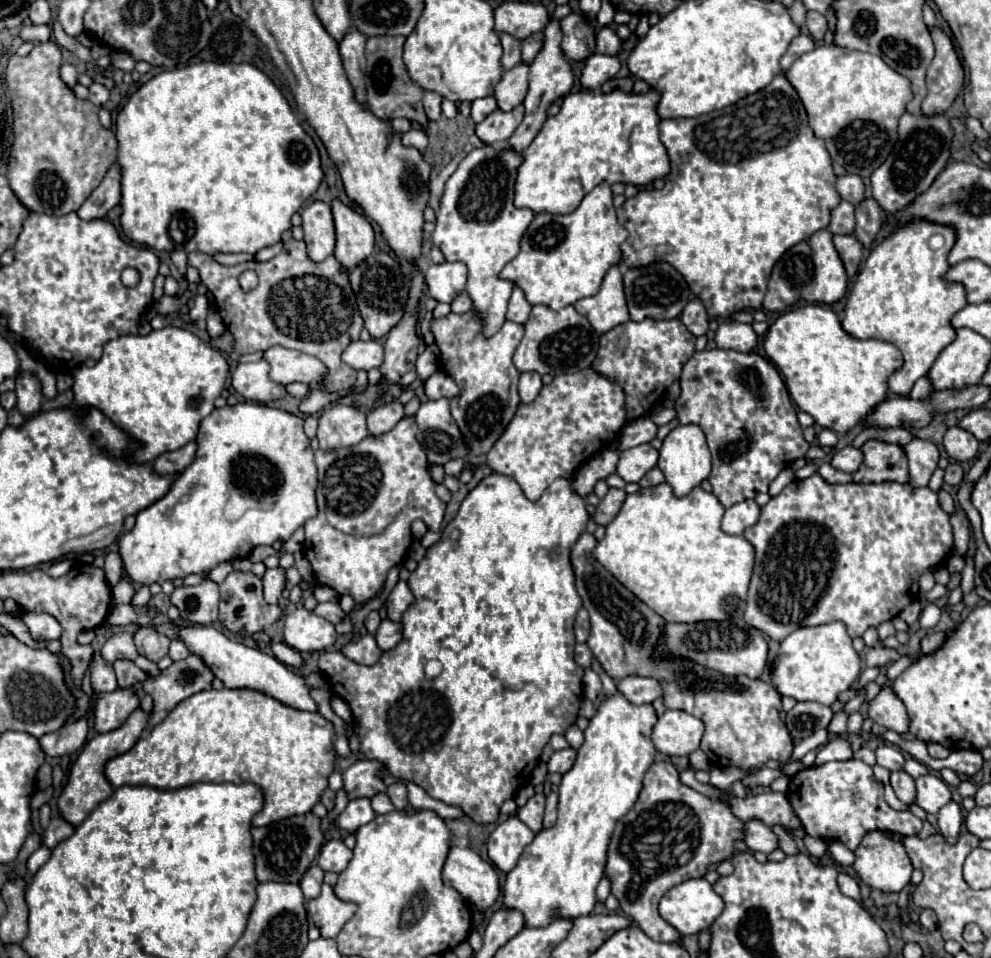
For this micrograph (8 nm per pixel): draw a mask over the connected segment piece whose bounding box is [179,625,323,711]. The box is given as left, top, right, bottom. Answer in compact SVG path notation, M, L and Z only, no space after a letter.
M207 625L207 627L181 627L179 629L181 639L185 645L203 657L205 665L225 683L229 689L257 689L259 693L265 693L283 705L289 705L299 711L317 711L317 703L309 697L311 687L323 685L321 673L311 673L303 677L301 673L291 671L285 663L275 659L273 655L267 655L255 647L249 647L245 643L237 643L235 639L225 637L219 629Z

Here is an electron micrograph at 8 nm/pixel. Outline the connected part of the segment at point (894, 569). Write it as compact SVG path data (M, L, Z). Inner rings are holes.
M819 473L807 477L807 479L795 479L789 483L777 497L771 497L765 507L761 507L761 517L759 521L745 529L743 537L755 547L755 569L749 585L749 599L747 599L747 609L745 609L745 623L753 625L755 629L761 629L767 637L773 641L781 643L789 633L793 633L799 627L813 627L813 625L823 625L829 621L841 621L847 627L849 637L861 637L869 627L877 627L883 621L893 619L895 615L901 613L903 607L907 607L915 597L919 595L919 575L927 571L929 567L939 565L953 547L953 531L949 523L949 515L939 507L937 493L931 491L929 487L915 489L909 483L845 483L845 485L831 485L821 479Z

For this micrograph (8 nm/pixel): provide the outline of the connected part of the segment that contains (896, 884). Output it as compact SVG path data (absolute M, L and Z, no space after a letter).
M875 829L875 831L869 831L863 839L861 839L861 845L855 849L855 863L853 863L853 869L857 871L859 879L869 885L871 889L879 889L879 891L893 891L893 893L899 893L903 887L909 885L911 881L911 871L913 871L913 863L909 861L909 855L903 847L903 843L897 843L893 839L889 839L883 831Z

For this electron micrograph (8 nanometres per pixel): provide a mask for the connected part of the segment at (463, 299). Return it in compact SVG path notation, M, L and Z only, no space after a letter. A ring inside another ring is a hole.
M463 291L463 293L459 293L457 297L455 297L455 301L451 303L451 311L453 313L457 313L457 315L461 315L461 313L467 313L467 311L471 311L471 299L467 297L467 293Z

